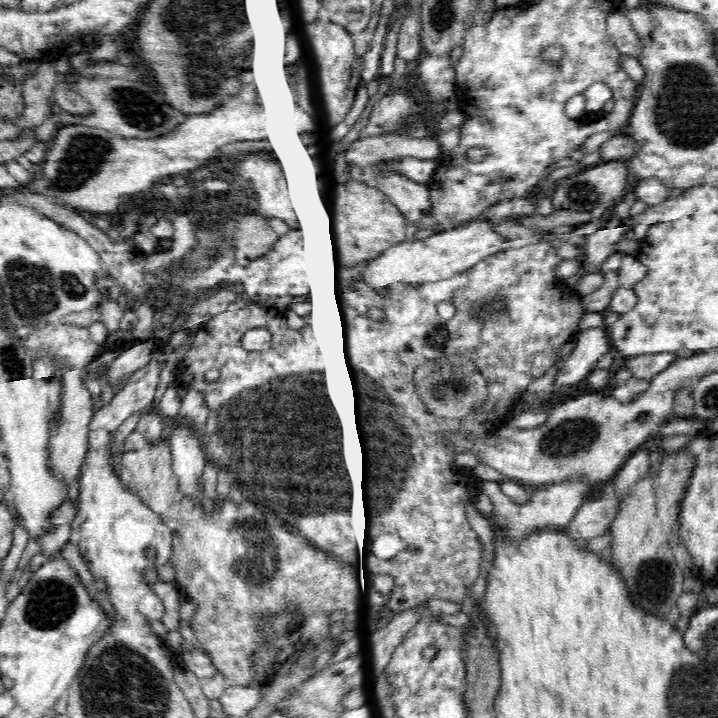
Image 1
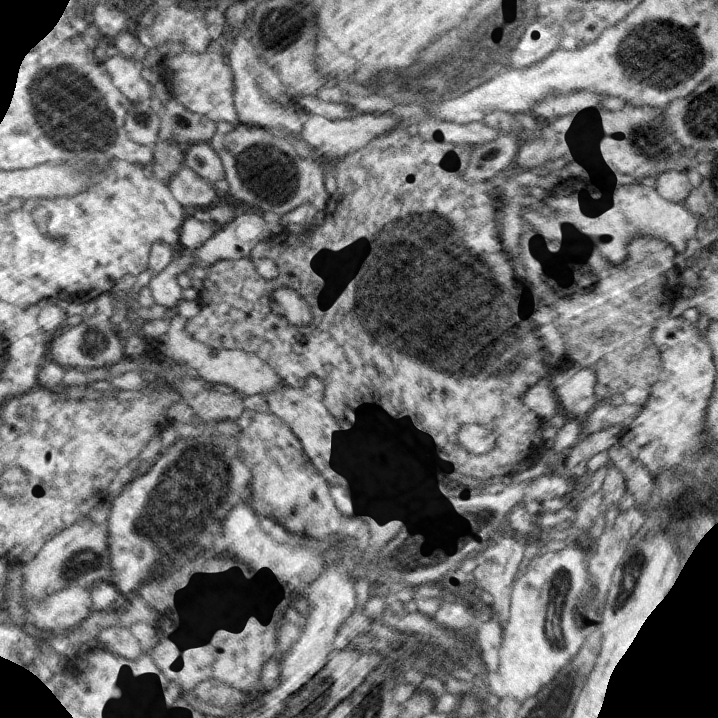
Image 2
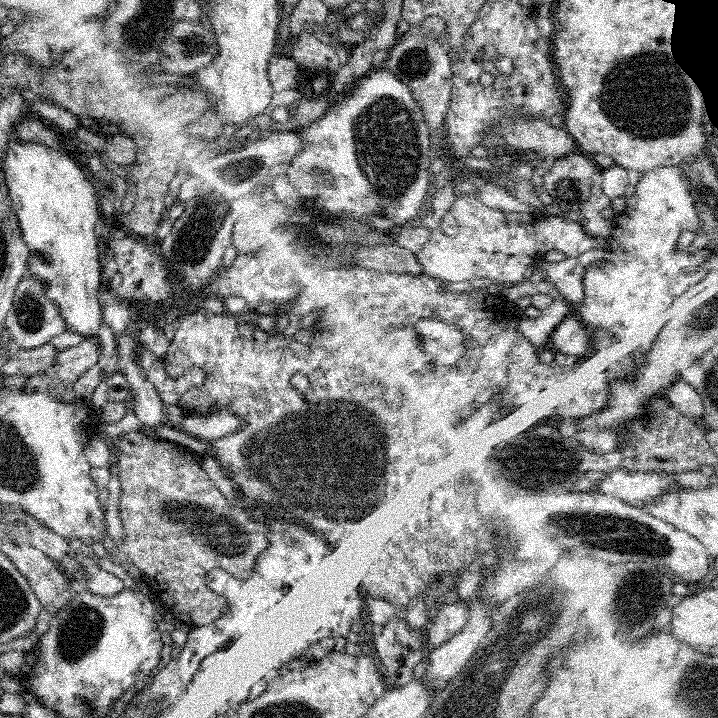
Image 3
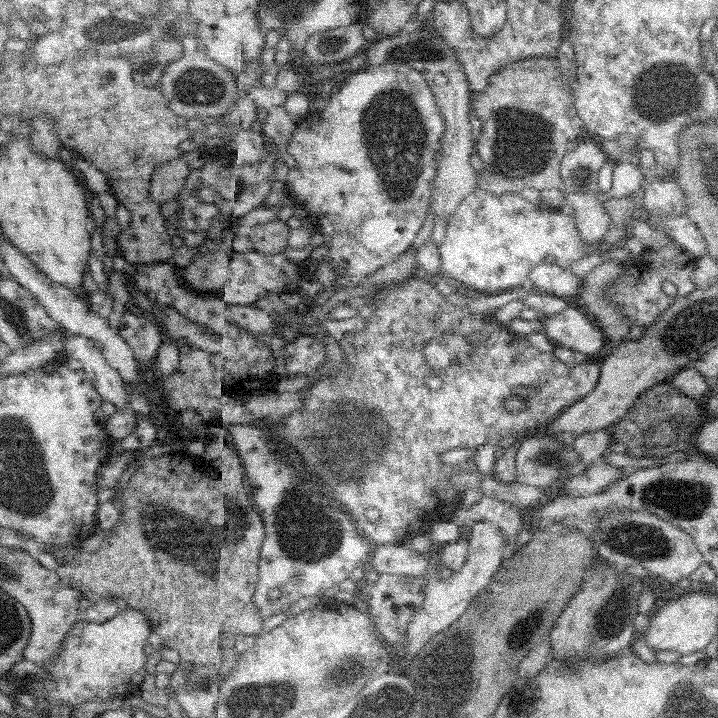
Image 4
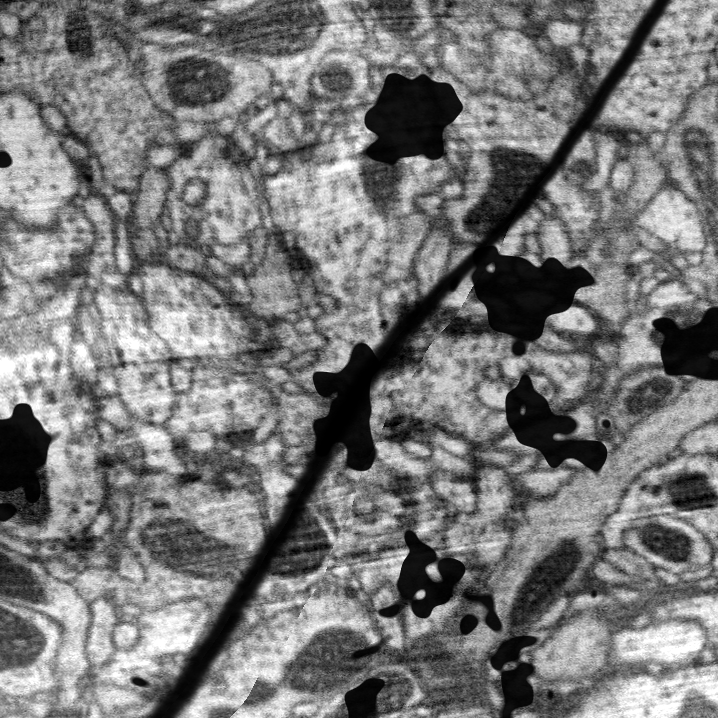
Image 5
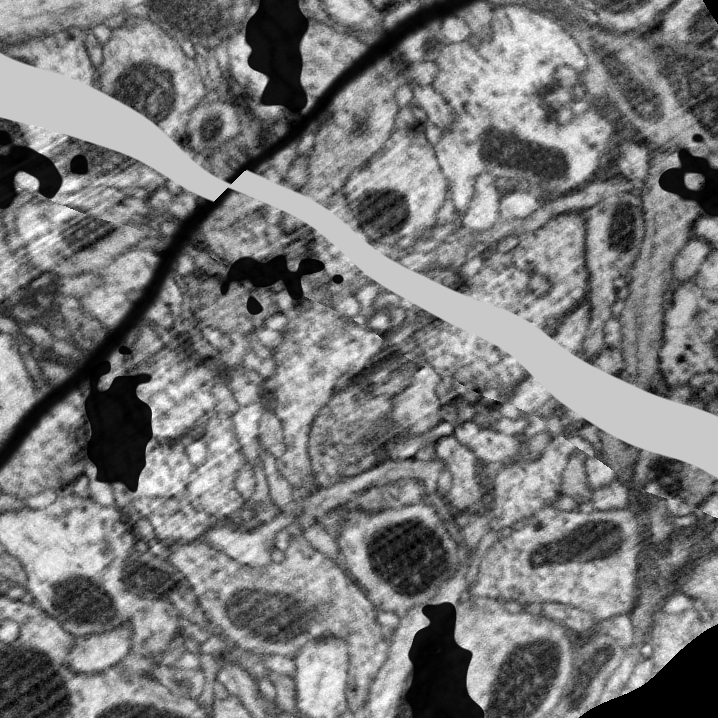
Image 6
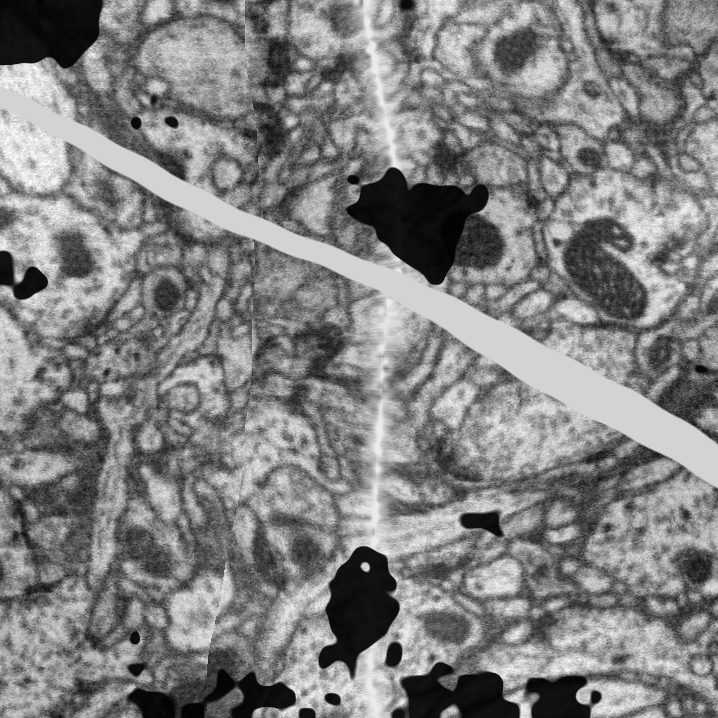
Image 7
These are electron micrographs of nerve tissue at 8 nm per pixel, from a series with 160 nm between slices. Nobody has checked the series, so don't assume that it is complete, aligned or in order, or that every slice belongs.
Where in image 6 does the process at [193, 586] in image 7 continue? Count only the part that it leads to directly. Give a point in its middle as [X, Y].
[322, 666]

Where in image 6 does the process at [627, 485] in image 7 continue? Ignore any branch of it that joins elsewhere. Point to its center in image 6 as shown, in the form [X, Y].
[690, 259]

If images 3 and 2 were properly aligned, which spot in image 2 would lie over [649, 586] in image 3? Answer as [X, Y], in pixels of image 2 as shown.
[285, 15]

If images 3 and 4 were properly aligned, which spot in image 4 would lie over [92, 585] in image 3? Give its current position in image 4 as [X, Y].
[81, 600]

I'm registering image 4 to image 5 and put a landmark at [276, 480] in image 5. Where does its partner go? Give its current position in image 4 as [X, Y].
[255, 431]

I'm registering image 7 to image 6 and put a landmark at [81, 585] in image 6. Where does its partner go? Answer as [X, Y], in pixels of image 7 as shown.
[7, 414]

